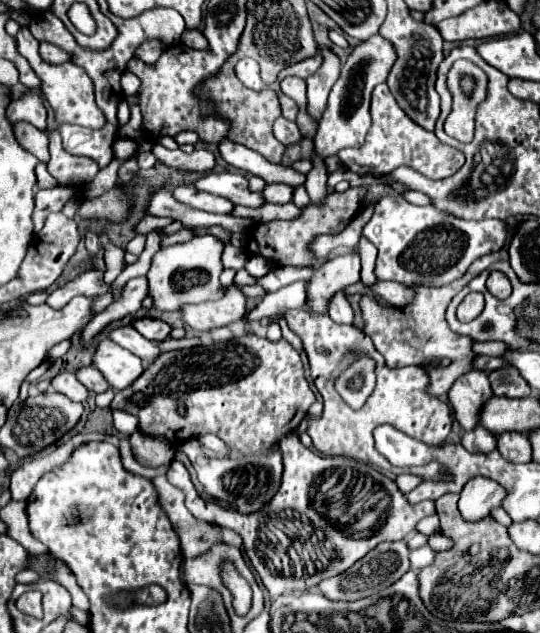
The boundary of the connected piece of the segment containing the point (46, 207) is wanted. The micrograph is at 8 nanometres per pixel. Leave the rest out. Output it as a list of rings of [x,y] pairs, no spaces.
[[[66,183],[62,187],[56,189],[40,189],[36,193],[36,207],[34,207],[34,233],[38,233],[44,227],[44,221],[50,213],[58,213],[62,211],[64,203],[76,193],[76,189],[80,189],[80,185],[76,183]]]

